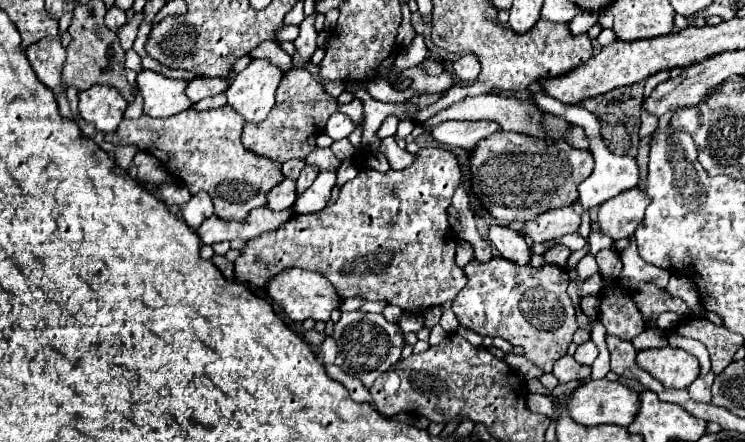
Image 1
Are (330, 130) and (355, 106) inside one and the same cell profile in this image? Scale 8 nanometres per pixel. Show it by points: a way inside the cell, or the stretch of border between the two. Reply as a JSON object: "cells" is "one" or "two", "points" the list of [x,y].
{"cells":"two","points":[[337,110],[348,115],[348,117],[350,117],[350,119],[352,119],[352,121],[357,126]]}

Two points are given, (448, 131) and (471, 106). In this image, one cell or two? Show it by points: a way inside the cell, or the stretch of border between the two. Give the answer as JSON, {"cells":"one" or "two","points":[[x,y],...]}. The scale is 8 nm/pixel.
{"cells":"two","points":[[428,129],[429,126],[434,126],[440,124],[441,122],[449,120],[490,120],[495,121],[501,127],[501,130]]}

